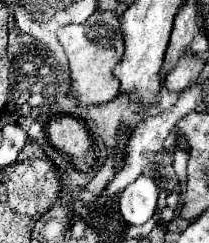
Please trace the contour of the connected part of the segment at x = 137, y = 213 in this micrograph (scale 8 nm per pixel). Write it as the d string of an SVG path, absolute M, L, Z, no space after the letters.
M139 176L131 182L119 198L121 216L127 224L145 224L155 214L155 202L159 196L159 186L151 176Z

